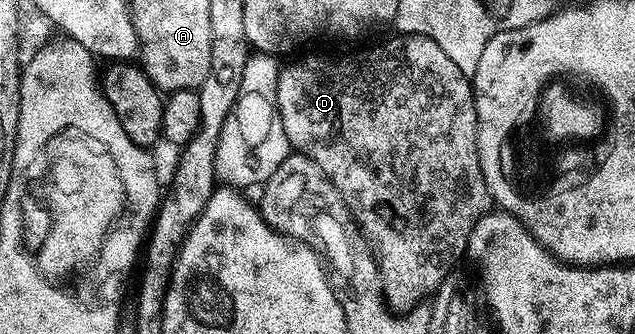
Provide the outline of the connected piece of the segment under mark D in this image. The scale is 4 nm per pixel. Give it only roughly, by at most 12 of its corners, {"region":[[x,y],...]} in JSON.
{"region":[[431,38],[284,64],[328,171],[410,311],[492,208],[475,91]]}

